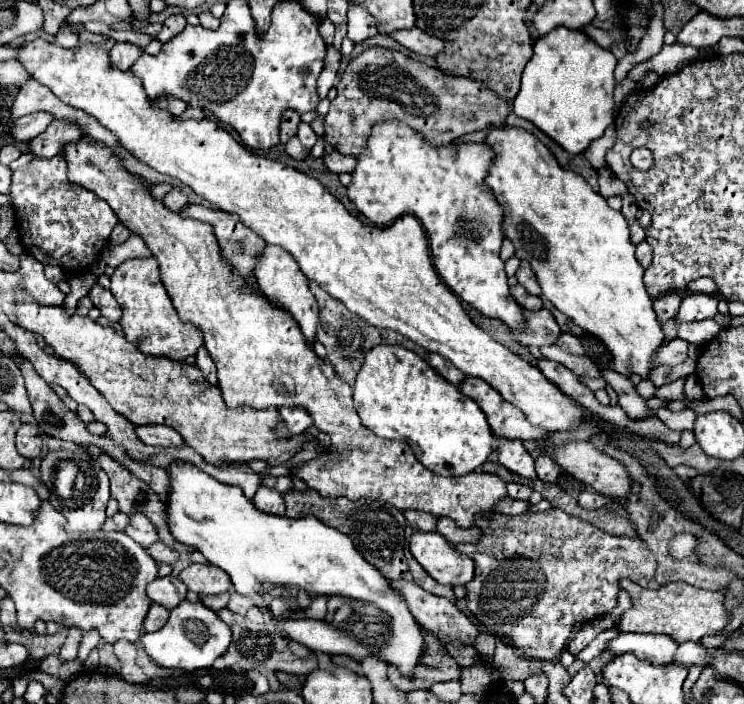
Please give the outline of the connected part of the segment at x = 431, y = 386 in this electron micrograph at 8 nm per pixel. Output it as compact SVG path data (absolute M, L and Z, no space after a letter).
M404 345L372 347L352 391L362 425L378 437L408 441L416 459L436 475L466 475L484 465L492 453L494 437L476 401L448 385L428 361Z

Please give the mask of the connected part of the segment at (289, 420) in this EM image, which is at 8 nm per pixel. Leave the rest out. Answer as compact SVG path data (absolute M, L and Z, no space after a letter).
M282 407L282 409L278 409L278 413L280 413L280 421L274 427L274 433L276 433L278 439L300 435L300 433L304 433L312 425L312 419L302 409Z

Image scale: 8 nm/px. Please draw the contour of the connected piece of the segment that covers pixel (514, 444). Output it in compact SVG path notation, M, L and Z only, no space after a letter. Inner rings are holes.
M498 439L498 455L500 455L500 463L508 471L512 471L524 479L536 479L534 459L524 449L522 441L500 441Z

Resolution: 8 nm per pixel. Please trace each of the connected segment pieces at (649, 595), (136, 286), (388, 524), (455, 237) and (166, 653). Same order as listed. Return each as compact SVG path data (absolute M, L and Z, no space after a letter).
M676 581L660 589L642 589L638 597L632 597L632 607L622 615L618 623L620 633L662 633L674 641L700 641L704 635L716 635L728 623L728 611L722 605L724 595L720 591L696 589L688 583Z
M154 257L128 259L122 265L118 265L112 275L110 291L122 309L120 325L124 329L124 335L128 335L128 341L136 343L144 355L162 355L174 361L182 361L186 357L192 357L202 345L200 331L180 321L160 281L160 269Z
M292 489L284 495L286 499L286 515L288 517L304 517L312 515L320 519L322 523L338 529L340 533L352 537L354 547L360 551L360 555L374 565L386 579L402 579L408 571L406 557L404 557L404 529L406 519L400 509L392 509L392 505L384 505L382 501L372 499L360 499L360 501L348 501L348 499L326 499L320 497L316 491L306 489L304 493Z
M378 121L372 127L368 143L356 161L358 163L352 171L352 183L348 185L348 199L356 205L356 209L376 227L390 225L402 213L412 213L418 217L428 233L434 269L452 289L452 293L480 313L504 321L510 329L524 329L522 307L510 295L504 261L498 255L504 239L504 209L496 201L492 189L484 183L494 161L494 151L486 143L450 143L436 147L424 141L424 137L404 121Z
M182 601L176 609L170 611L168 623L160 631L144 633L140 643L144 645L146 653L154 659L156 665L168 669L196 671L212 667L212 663L226 653L230 645L230 629L212 609L204 607L200 601Z

